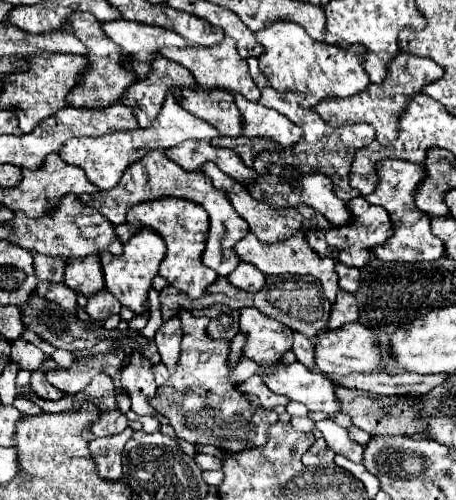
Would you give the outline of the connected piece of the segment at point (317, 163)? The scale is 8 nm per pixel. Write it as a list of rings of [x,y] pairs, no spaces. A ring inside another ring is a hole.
[[[305,111],[301,115],[305,119],[301,123],[301,127],[305,131],[303,139],[291,151],[281,151],[281,153],[269,153],[269,151],[265,151],[265,153],[261,153],[255,159],[255,163],[253,163],[255,171],[261,173],[261,175],[267,175],[269,169],[271,169],[271,165],[279,165],[279,167],[291,165],[291,169],[295,171],[295,177],[317,171],[317,173],[327,175],[333,181],[335,193],[337,193],[339,199],[351,201],[351,199],[359,197],[361,193],[359,191],[353,193],[353,189],[349,185],[349,169],[351,169],[351,163],[353,163],[353,153],[357,149],[367,147],[369,143],[375,141],[375,129],[371,125],[367,125],[367,123],[363,123],[363,125],[361,123],[359,125],[347,125],[347,127],[337,127],[335,129],[335,127],[327,127],[325,121],[315,111]],[[289,159],[293,159],[293,161],[289,161]]]

